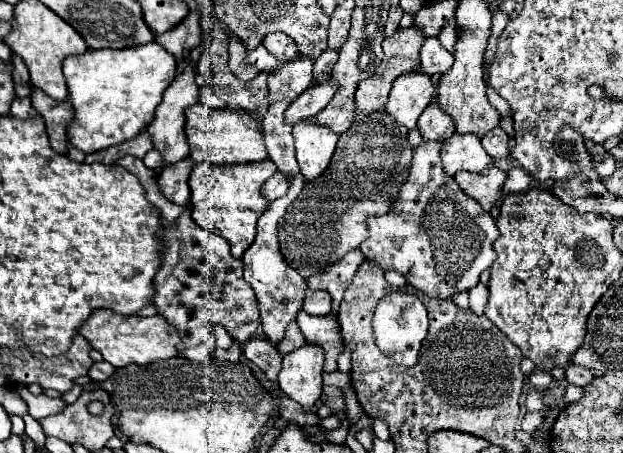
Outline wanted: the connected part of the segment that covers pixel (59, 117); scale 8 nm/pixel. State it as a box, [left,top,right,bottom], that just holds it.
[31,91,73,155]

